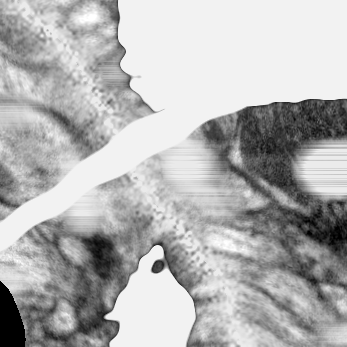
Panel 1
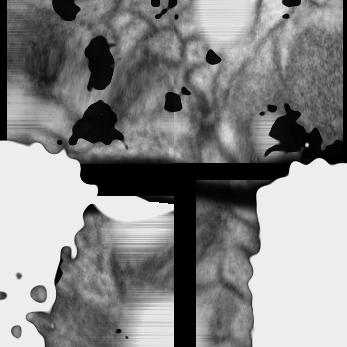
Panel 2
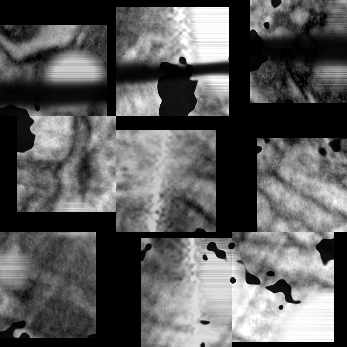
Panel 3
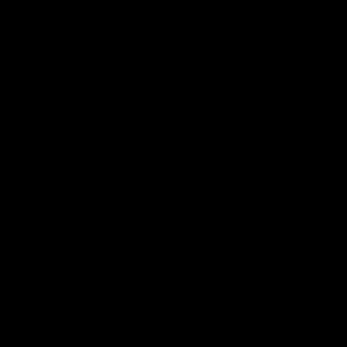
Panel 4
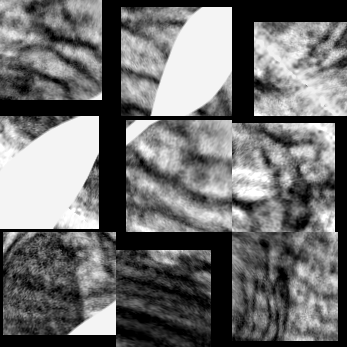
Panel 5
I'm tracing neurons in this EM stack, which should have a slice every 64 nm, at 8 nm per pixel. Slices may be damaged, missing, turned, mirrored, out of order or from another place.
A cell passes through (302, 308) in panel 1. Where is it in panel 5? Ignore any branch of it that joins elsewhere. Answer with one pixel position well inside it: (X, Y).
(161, 147)

